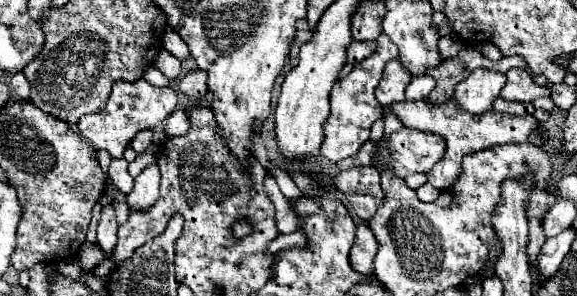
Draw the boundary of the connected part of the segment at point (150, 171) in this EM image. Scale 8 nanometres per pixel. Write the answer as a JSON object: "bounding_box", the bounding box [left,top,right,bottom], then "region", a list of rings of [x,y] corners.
{"bounding_box":[126,164,160,210],"region":[[[152,164],[136,178],[134,190],[126,196],[128,206],[132,210],[148,210],[148,206],[152,206],[158,200],[158,184],[160,184],[160,172],[158,166]]]}

